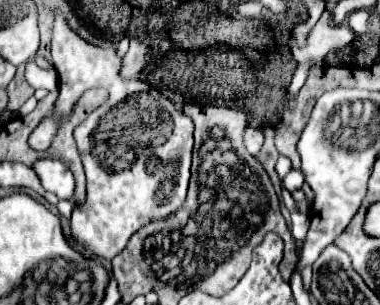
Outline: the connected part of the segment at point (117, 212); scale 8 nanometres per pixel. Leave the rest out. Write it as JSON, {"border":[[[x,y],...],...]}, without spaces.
{"border":[[[63,17],[55,19],[53,25],[53,41],[51,41],[51,57],[53,65],[59,73],[59,99],[54,105],[54,115],[46,117],[36,127],[36,132],[29,136],[29,145],[37,151],[44,151],[52,143],[59,128],[59,119],[67,118],[73,111],[75,89],[103,87],[107,89],[107,101],[89,113],[89,117],[75,127],[73,137],[77,149],[81,153],[83,169],[87,175],[87,199],[81,207],[73,209],[71,217],[71,239],[81,245],[99,261],[111,261],[119,251],[125,249],[129,237],[145,227],[151,221],[171,217],[185,201],[187,185],[189,185],[189,169],[191,169],[191,151],[193,151],[193,121],[179,111],[169,99],[165,99],[159,91],[155,91],[145,81],[125,81],[119,77],[119,63],[115,49],[99,49],[85,43],[77,33],[73,33]]]}

